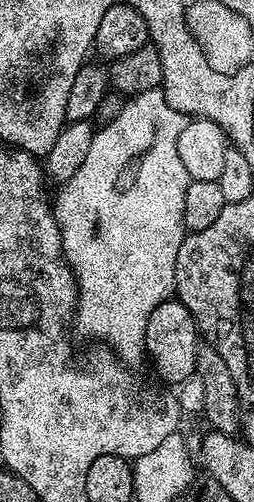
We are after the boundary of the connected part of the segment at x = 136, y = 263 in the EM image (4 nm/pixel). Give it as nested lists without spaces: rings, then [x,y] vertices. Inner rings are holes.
[[[162,88],[130,98],[117,119],[96,128],[87,158],[81,167],[77,167],[73,179],[58,186],[55,201],[53,197],[63,257],[79,291],[79,300],[73,310],[74,332],[83,337],[96,337],[99,340],[96,342],[110,349],[128,367],[136,367],[142,361],[144,364],[149,315],[175,292],[177,251],[181,251],[185,236],[183,211],[189,180],[177,155],[177,137],[184,124],[184,114],[169,107]]]

